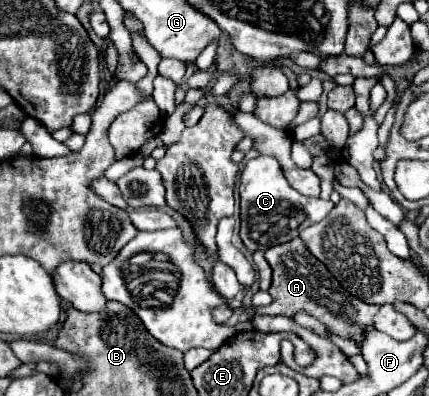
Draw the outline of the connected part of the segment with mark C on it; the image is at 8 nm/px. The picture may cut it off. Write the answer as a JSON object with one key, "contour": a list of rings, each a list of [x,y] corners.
{"contour":[[[271,156],[251,158],[243,170],[239,180],[239,196],[241,196],[241,240],[243,244],[255,250],[267,250],[275,244],[289,242],[301,234],[307,226],[323,220],[333,209],[331,200],[303,196],[283,176],[279,162]]]}

